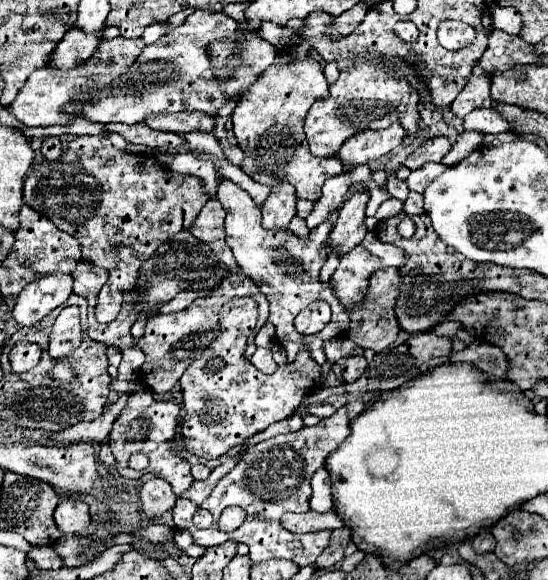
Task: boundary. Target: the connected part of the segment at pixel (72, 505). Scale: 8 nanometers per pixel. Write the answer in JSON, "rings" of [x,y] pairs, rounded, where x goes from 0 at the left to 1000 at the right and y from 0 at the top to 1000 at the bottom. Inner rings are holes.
{"rings":[[[113,860],[99,881],[99,898],[117,922],[153,919],[153,912],[164,905],[161,871],[139,860]]]}

